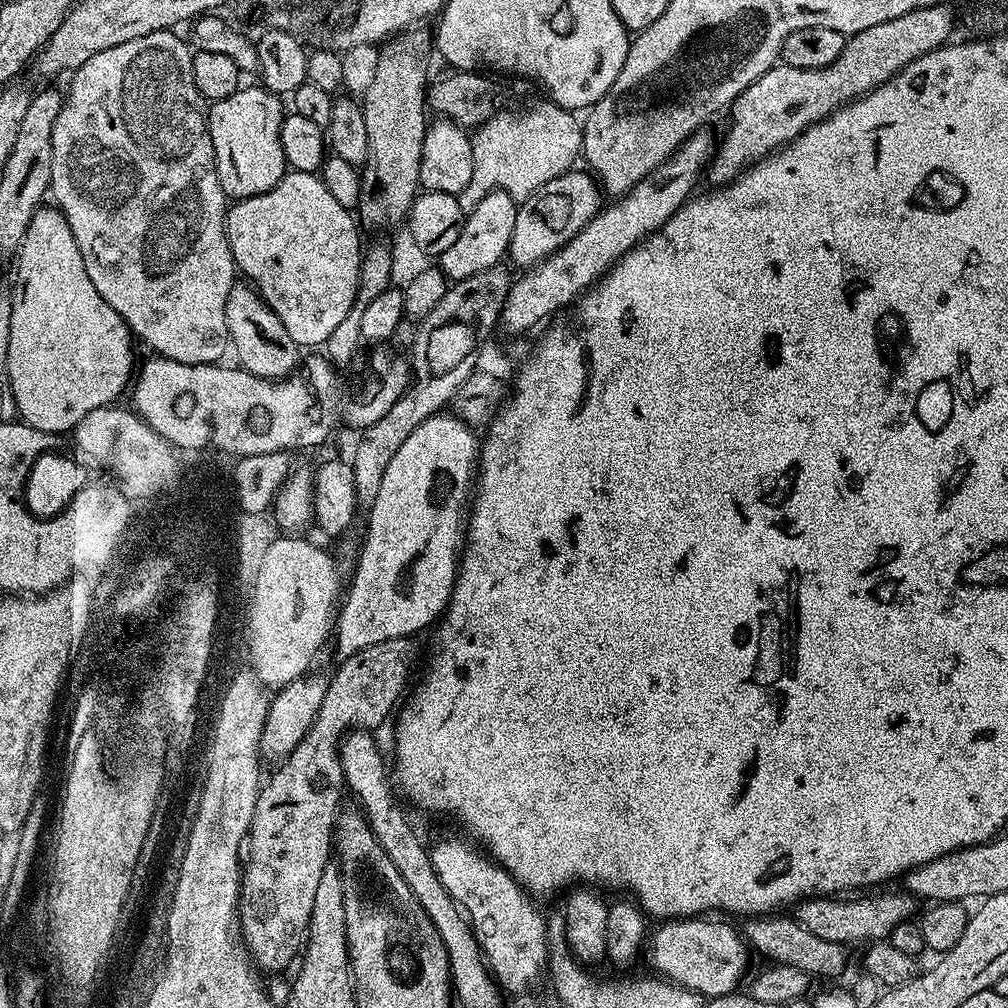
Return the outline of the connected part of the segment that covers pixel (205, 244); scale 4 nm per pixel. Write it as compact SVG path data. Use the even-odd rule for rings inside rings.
M172 30L151 32L142 38L110 46L110 50L94 54L94 58L82 62L82 66L71 73L69 80L72 81L68 84L68 92L66 88L64 105L62 110L58 110L58 118L54 122L50 196L56 199L53 200L55 207L59 208L66 222L70 222L70 230L74 230L74 242L78 242L78 250L82 250L82 262L86 262L86 274L90 274L90 282L94 282L94 290L98 290L98 294L102 294L102 298L114 306L114 310L128 324L133 337L167 360L177 360L183 364L215 364L221 359L220 355L230 348L226 298L230 298L230 290L237 283L238 269L228 245L226 197L216 169L206 101L194 82L193 53L188 52L187 46L176 34Z

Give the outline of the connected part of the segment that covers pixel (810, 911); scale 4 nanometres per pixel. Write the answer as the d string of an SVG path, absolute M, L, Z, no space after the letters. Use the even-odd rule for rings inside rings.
M890 892L888 894L866 894L862 900L852 898L829 898L818 896L805 898L795 905L794 919L818 938L836 942L845 946L862 944L861 946L882 942L891 934L894 927L911 919L915 914L917 899L907 892Z

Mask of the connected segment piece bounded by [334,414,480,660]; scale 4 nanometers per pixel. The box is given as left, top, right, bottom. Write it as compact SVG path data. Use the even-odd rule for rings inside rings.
M437 414L431 416L426 422L422 422L402 442L398 454L390 458L390 466L386 466L386 475L382 477L382 486L378 486L378 498L374 498L371 508L367 509L368 516L368 533L364 536L364 545L360 548L360 561L356 564L356 569L352 572L352 585L347 585L346 595L338 608L338 615L334 620L334 642L336 638L336 652L340 660L350 658L358 650L366 646L374 646L378 642L386 642L394 638L415 637L415 632L420 632L423 628L428 628L437 623L443 617L447 606L448 599L452 596L456 574L460 571L460 557L463 553L466 543L466 513L470 508L470 497L474 492L474 477L478 471L478 457L480 454L480 444L478 436L471 432L473 429L459 415L444 416L448 414Z

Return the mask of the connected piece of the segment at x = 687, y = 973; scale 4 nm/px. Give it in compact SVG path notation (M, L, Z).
M681 918L661 923L660 928L651 933L650 943L646 948L646 956L652 959L653 973L659 974L663 979L688 988L696 992L701 998L714 996L730 996L737 991L740 983L745 983L744 971L748 968L749 945L739 931L736 932L728 924L723 924L720 918Z

